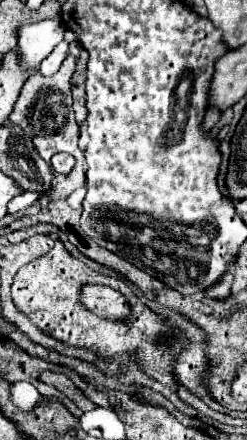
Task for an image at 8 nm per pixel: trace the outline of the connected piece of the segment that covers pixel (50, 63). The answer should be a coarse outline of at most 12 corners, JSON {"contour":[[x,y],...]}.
{"contour":[[68,42],[60,44],[42,60],[40,74],[52,76],[68,54]]}

